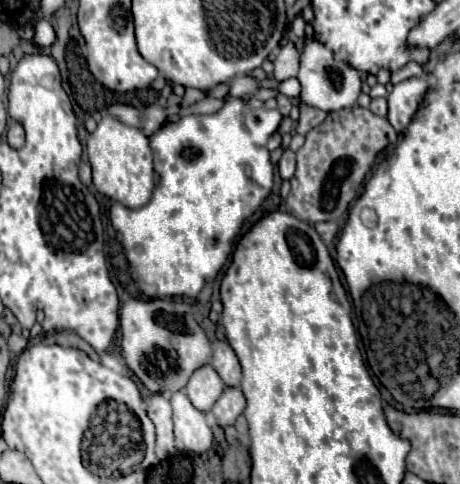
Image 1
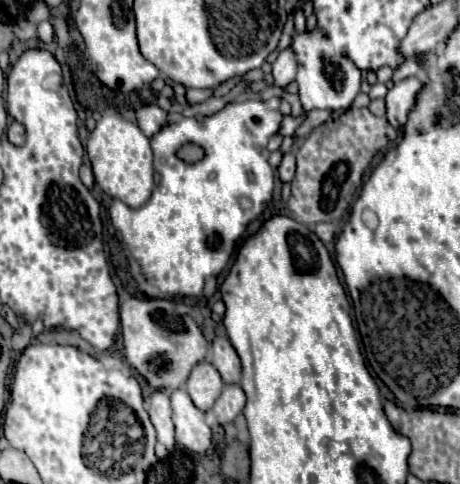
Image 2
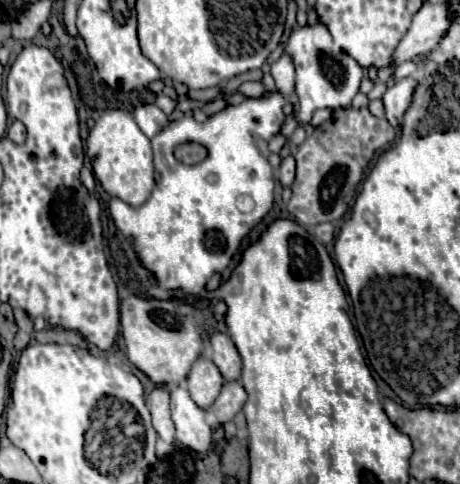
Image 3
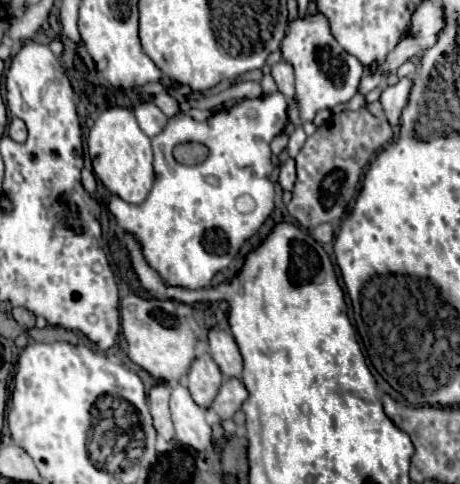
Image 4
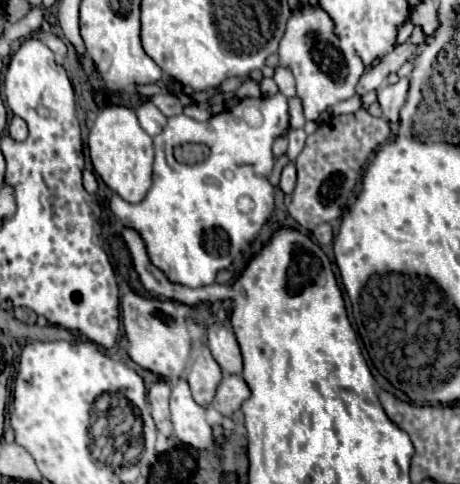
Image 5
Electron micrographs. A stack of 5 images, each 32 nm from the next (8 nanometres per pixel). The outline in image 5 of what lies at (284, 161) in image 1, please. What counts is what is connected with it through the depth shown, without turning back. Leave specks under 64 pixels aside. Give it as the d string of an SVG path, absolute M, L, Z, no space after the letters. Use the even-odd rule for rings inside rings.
M288 162L280 176L280 188L284 194L292 194L294 184L296 184L296 168L294 168L294 162Z

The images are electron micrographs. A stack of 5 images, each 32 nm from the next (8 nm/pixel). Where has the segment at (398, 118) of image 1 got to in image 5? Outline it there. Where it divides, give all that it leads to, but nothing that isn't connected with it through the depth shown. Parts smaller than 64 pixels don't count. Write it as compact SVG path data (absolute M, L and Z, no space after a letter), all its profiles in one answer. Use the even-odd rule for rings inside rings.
M400 78L396 84L382 86L378 90L378 102L382 106L382 112L392 124L398 122L398 112L404 106L406 96L408 96L408 78Z

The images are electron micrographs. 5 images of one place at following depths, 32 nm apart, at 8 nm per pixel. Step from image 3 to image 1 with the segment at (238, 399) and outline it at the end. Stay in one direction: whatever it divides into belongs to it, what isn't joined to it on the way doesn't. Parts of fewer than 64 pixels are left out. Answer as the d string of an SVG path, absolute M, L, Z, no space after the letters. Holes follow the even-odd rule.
M226 388L212 408L212 412L218 420L218 426L226 428L226 426L234 424L236 418L242 414L244 406L246 406L246 398L244 398L242 390L240 388Z

